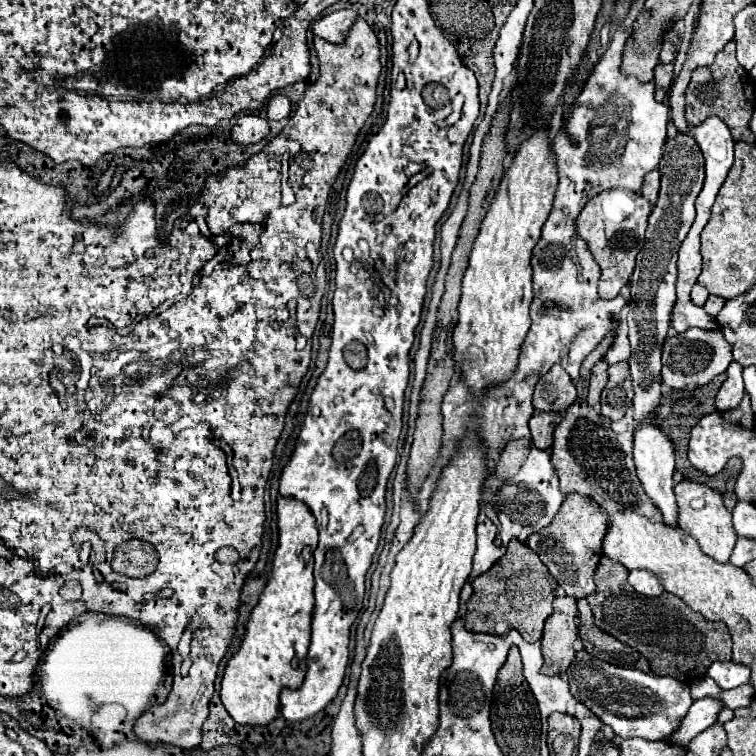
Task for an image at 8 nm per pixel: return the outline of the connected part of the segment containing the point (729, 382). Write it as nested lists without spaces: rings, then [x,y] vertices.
[[[731,362],[725,374],[727,374],[727,380],[721,384],[721,388],[717,392],[715,406],[721,408],[721,410],[731,410],[741,402],[743,392],[745,392],[743,378],[741,378],[741,366]]]

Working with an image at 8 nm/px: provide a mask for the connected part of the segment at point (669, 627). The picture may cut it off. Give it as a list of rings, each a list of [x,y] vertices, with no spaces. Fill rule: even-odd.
[[[607,556],[601,558],[593,576],[597,588],[587,602],[593,610],[595,624],[603,632],[641,652],[655,674],[675,676],[685,684],[703,676],[705,668],[709,668],[715,660],[731,660],[731,636],[723,622],[717,624],[705,620],[673,594],[661,594],[655,598],[641,596],[627,582],[627,576],[629,572],[625,566],[609,560]]]

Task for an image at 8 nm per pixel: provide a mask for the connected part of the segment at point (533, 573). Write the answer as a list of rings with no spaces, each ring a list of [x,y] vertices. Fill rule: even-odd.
[[[511,540],[505,556],[499,558],[489,572],[477,576],[471,584],[473,596],[467,602],[465,616],[465,628],[469,632],[489,632],[501,636],[509,630],[517,630],[527,642],[537,642],[541,638],[543,624],[553,612],[551,602],[555,598],[557,582],[527,544]]]

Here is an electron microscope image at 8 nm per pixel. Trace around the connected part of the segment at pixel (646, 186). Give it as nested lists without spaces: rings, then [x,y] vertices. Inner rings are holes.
[[[653,170],[643,180],[641,196],[645,196],[651,202],[651,206],[653,206],[657,202],[657,192],[659,192],[659,170]]]

